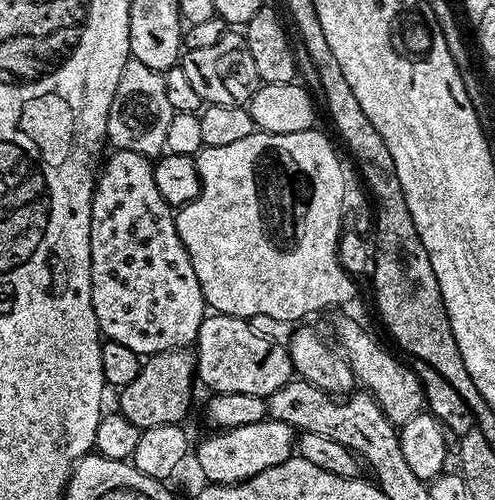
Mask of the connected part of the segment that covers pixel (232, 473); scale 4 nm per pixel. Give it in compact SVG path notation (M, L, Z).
M266 417L257 424L241 425L227 430L216 430L215 435L207 435L199 443L199 448L194 448L193 459L199 462L203 475L208 484L243 483L249 477L261 473L265 469L273 469L273 465L281 465L286 459L292 458L297 447L297 432L288 423L282 423L276 419Z

